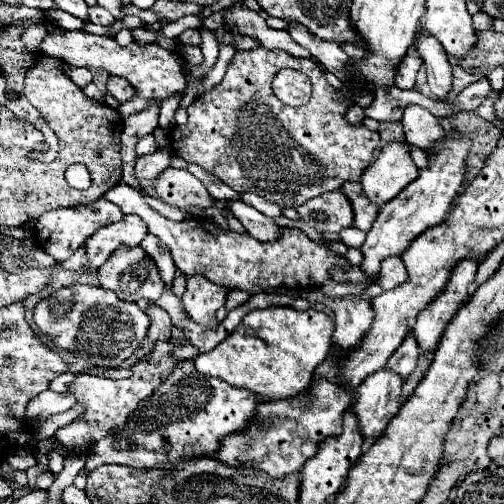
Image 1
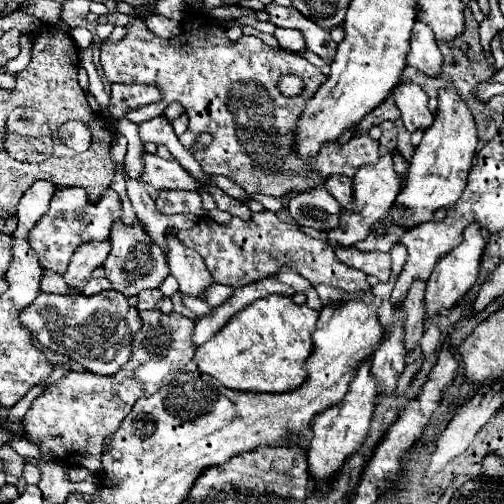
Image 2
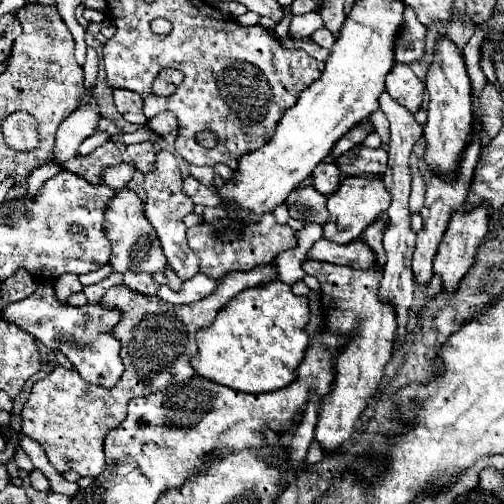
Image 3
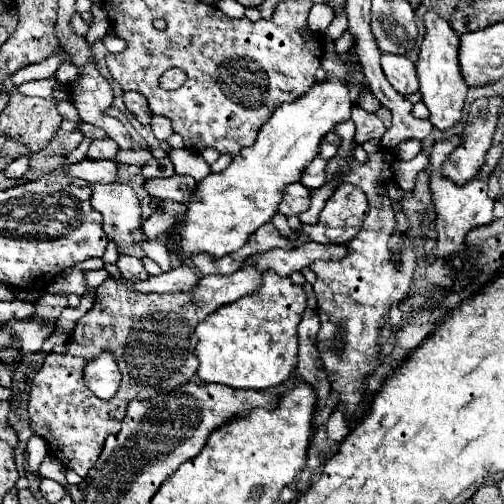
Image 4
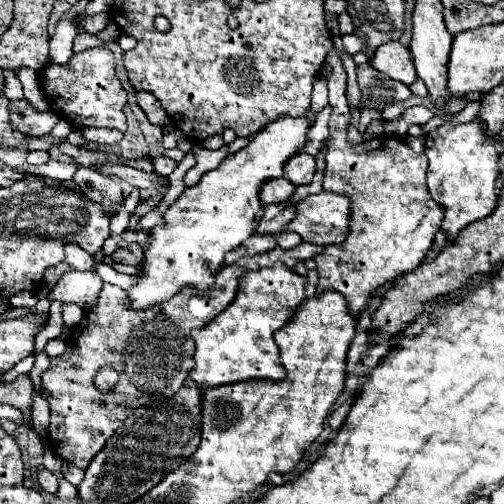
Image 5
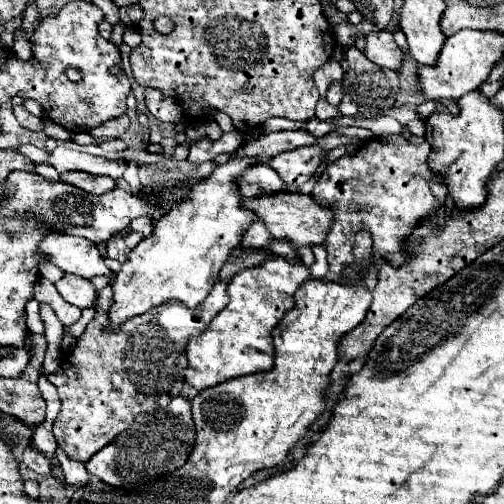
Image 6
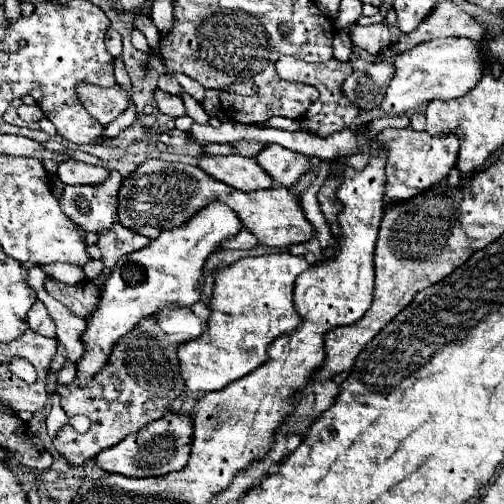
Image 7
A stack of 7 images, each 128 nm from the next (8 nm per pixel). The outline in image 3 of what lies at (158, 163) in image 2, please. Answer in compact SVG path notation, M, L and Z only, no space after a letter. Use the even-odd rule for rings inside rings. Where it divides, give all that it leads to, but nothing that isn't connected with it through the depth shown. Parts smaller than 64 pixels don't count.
M130 144L126 146L126 154L136 164L136 170L140 170L142 174L148 174L154 170L156 152L152 144Z

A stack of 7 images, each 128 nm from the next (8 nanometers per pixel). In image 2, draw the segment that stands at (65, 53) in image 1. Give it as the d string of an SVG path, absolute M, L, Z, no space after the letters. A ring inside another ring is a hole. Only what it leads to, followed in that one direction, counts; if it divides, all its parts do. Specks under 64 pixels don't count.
M188 14L186 22L184 22L184 32L170 40L164 40L164 38L152 34L146 28L144 20L140 20L140 18L130 22L126 26L126 30L128 30L128 34L124 40L104 42L100 46L100 62L102 62L106 78L110 82L150 84L150 86L160 88L160 92L162 92L162 98L158 102L134 108L126 114L126 118L132 120L134 124L142 124L144 120L164 114L164 110L170 102L180 102L190 118L188 130L180 135L180 142L186 150L192 152L192 156L200 162L204 172L226 176L226 178L234 180L236 184L240 184L250 194L262 192L266 196L286 198L292 192L302 194L302 192L314 190L314 188L326 184L326 180L334 174L344 174L344 176L352 178L360 166L374 164L380 158L378 142L372 140L368 136L368 132L354 134L352 140L348 140L346 144L338 144L338 142L324 144L324 148L320 148L320 152L316 154L316 160L300 160L300 156L296 156L296 148L292 148L292 140L296 136L296 120L300 120L300 116L304 112L304 104L316 94L320 84L324 84L324 80L326 80L326 76L316 66L312 66L306 58L284 52L282 48L270 48L254 36L242 36L238 42L230 42L226 38L226 30L202 14ZM284 74L294 74L304 80L306 90L302 96L286 98L280 94L278 80ZM202 132L212 136L212 144L208 144L204 150L192 150L196 136L200 136Z

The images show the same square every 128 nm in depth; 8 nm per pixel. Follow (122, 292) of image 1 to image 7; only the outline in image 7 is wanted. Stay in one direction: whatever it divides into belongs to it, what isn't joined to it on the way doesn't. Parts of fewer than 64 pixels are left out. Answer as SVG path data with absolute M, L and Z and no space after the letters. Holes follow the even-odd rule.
M68 160L58 166L58 178L64 184L102 184L108 180L108 170L100 166L90 166L78 160Z

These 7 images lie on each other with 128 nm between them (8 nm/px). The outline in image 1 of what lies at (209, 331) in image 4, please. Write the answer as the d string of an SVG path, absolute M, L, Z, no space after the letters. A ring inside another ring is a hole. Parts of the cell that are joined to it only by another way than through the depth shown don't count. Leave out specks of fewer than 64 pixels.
M288 306L252 310L242 318L242 326L238 326L212 352L196 356L194 364L196 364L196 370L202 372L204 376L216 376L226 380L230 386L250 390L262 402L276 400L276 398L292 398L310 386L314 368L326 360L332 346L332 340L330 340L332 332L334 332L334 320L328 318L324 312L316 312L316 310L298 312Z

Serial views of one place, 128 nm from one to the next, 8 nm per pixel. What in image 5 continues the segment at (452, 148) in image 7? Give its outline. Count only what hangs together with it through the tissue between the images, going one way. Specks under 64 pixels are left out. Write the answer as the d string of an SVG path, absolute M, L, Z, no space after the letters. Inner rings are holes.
M336 48L328 52L326 60L332 64L332 76L328 78L332 116L328 122L330 140L322 184L326 192L344 194L352 200L352 226L342 244L326 246L324 252L316 256L316 272L320 278L316 292L340 292L346 298L350 314L358 318L378 288L394 284L402 274L420 266L434 242L434 234L440 230L444 212L440 210L442 206L430 198L426 186L428 158L424 154L416 154L408 144L392 136L378 136L362 144L350 142L347 130L350 106L344 94L346 70Z

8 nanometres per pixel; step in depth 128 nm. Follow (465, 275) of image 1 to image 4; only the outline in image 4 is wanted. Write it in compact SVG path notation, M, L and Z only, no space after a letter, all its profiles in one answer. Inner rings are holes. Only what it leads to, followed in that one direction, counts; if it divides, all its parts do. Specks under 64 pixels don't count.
M450 138L446 142L438 142L432 150L430 164L432 164L432 194L434 194L434 206L436 206L436 230L438 230L438 240L436 240L436 258L450 260L456 256L456 252L464 246L466 234L476 228L492 222L492 210L494 210L494 200L488 196L488 176L482 170L474 180L470 180L464 186L456 186L448 178L440 174L444 160L448 154L460 144L460 138Z

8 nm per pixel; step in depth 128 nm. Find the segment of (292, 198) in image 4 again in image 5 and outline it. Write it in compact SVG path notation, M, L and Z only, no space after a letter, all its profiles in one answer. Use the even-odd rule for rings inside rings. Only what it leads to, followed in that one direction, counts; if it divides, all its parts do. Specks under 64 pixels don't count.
M278 178L278 180L270 180L262 186L260 192L260 200L264 204L280 204L280 202L288 202L292 198L296 190L296 184L292 184L286 178Z

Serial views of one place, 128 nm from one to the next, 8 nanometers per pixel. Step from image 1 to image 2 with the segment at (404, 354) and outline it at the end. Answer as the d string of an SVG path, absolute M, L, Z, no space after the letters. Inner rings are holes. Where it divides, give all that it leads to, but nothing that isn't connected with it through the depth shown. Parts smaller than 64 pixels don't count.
M416 280L404 300L404 348L412 352L424 332L424 294L426 282Z

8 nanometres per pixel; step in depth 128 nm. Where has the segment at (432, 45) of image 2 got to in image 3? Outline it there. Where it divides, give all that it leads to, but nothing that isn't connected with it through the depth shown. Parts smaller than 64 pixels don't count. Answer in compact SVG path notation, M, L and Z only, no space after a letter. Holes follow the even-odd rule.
M412 8L404 10L404 26L396 40L396 62L410 64L424 56L426 52L426 26L416 20Z

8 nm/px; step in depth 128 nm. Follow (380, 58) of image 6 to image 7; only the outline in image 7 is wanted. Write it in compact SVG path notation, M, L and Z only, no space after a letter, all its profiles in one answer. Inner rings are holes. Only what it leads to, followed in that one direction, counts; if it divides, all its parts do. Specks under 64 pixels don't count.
M372 24L372 26L354 26L352 32L352 42L366 50L368 54L378 56L380 52L384 52L386 48L390 48L390 30L388 24Z

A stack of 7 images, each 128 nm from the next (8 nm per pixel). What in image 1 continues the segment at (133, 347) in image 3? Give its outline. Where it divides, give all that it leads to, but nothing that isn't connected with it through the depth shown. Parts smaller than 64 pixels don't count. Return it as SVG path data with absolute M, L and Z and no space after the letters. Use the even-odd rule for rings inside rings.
M174 340L158 342L148 358L142 358L138 364L132 366L134 374L132 374L132 378L126 378L126 380L110 380L110 378L88 376L88 374L76 376L76 382L68 388L68 392L72 392L76 396L76 400L86 406L86 412L80 418L76 418L72 424L60 428L56 432L56 440L62 442L70 450L86 448L86 446L90 450L100 438L108 436L112 428L122 428L126 424L128 414L132 410L136 410L140 400L150 396L162 384L162 380L172 372L172 368L178 364L172 358L174 350L176 350Z

